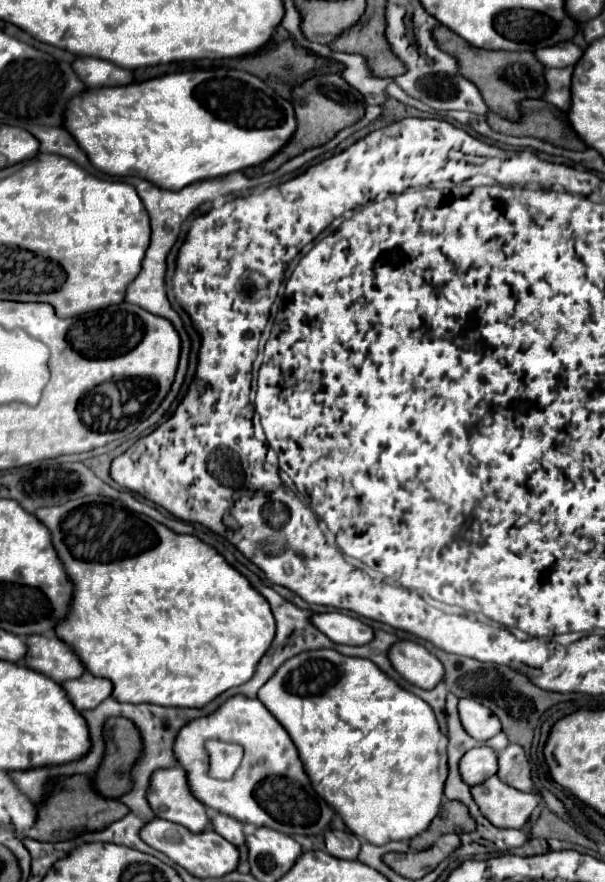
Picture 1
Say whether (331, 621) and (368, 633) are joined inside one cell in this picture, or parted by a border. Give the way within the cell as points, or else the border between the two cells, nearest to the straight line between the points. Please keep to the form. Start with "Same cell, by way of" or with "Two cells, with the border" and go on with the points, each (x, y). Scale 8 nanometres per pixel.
Same cell, by way of (353, 630), (361, 638)

